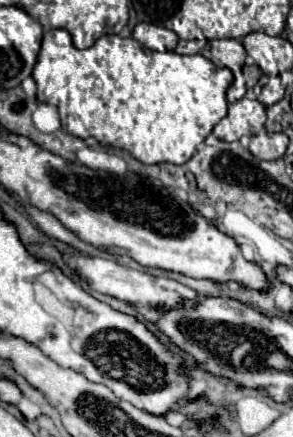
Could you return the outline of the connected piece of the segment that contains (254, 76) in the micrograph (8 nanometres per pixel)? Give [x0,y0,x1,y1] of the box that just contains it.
[242,65,262,91]

